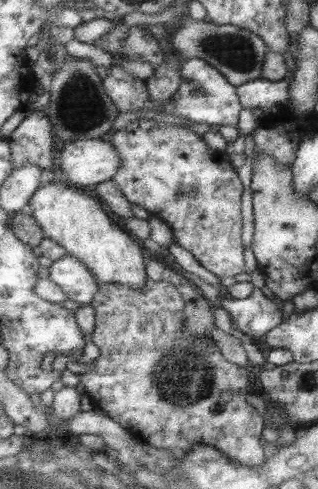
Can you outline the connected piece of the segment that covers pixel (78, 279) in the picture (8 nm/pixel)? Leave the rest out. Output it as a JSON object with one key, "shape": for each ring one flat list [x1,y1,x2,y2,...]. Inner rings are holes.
{"shape":[[69,253,54,262,49,269,49,277,68,293,69,299,80,304,94,303,94,298,102,291,98,275,90,269,90,265,74,257,74,254]]}

